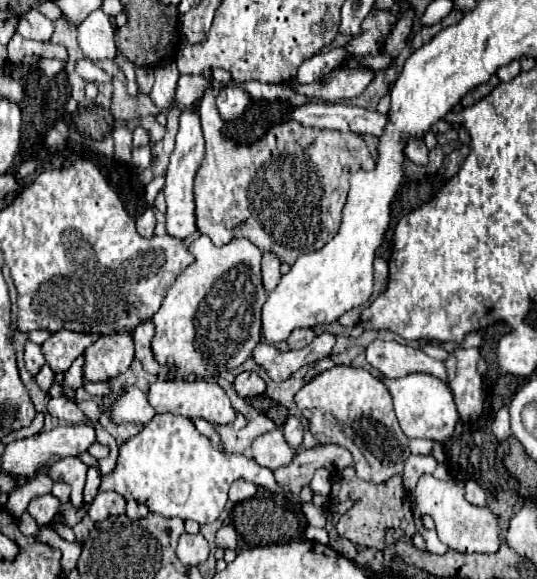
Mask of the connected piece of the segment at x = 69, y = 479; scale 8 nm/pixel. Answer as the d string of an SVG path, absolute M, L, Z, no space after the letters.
M77 457L69 459L59 459L57 463L51 463L49 467L41 467L37 475L47 475L53 481L65 481L71 485L71 501L77 501L75 509L83 507L83 485L85 485L85 475L87 475L87 465L83 465Z

